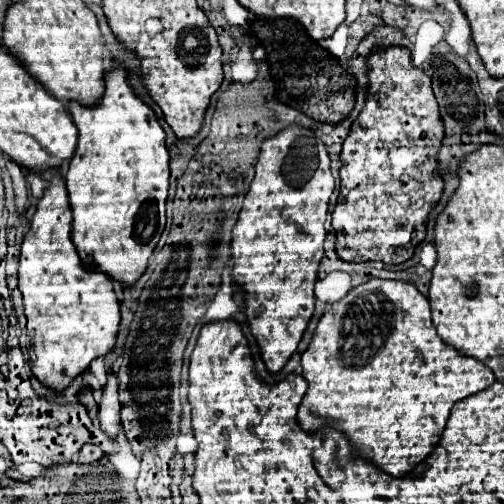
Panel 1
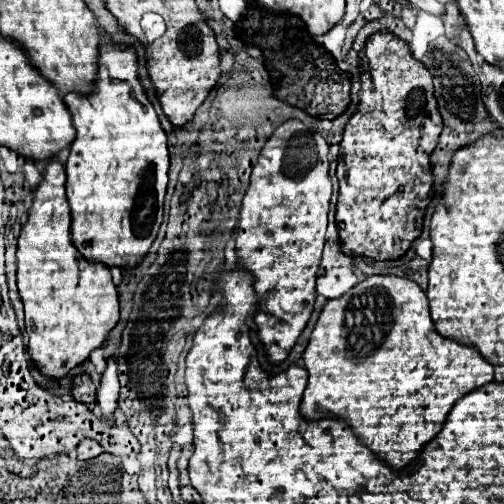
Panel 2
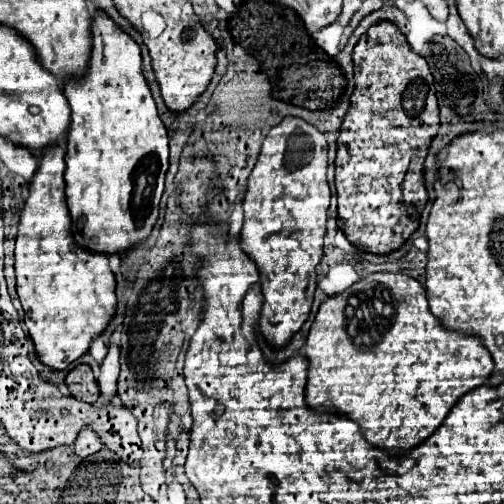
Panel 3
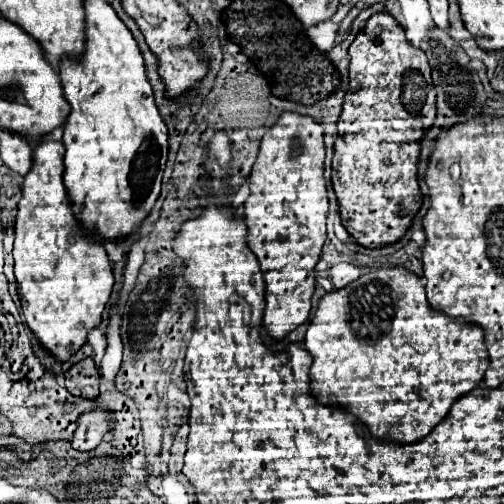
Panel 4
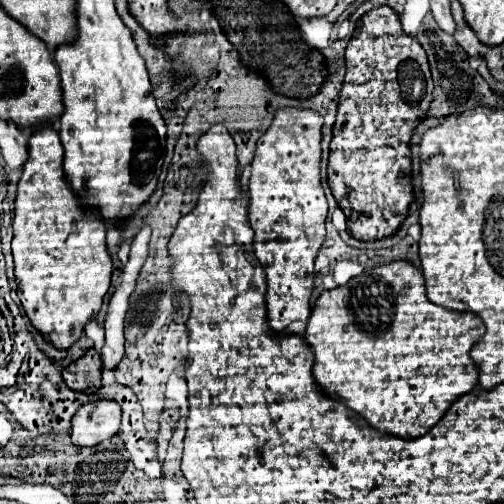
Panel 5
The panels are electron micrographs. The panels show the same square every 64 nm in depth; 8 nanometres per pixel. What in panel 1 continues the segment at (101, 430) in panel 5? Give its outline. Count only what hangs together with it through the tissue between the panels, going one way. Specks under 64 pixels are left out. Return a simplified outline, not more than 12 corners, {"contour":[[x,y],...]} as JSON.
{"contour":[[96,444],[80,448],[78,462],[96,462],[104,452]]}

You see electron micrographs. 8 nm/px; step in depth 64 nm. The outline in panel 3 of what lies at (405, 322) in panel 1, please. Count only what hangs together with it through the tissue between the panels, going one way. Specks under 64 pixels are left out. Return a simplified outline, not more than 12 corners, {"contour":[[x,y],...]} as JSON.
{"contour":[[368,274],[326,298],[306,402],[392,454],[494,370],[424,286]]}

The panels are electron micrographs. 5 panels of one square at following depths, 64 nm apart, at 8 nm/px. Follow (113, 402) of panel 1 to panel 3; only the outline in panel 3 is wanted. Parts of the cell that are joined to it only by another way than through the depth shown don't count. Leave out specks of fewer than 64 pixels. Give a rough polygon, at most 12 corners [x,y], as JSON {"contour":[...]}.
{"contour":[[112,342],[100,366],[100,400],[116,394],[120,348]]}

